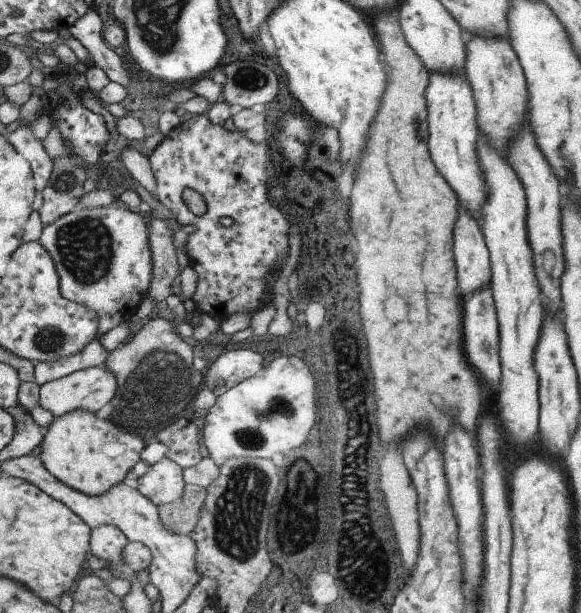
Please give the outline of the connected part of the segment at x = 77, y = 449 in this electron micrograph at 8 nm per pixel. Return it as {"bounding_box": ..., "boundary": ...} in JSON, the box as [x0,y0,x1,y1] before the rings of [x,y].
{"bounding_box":[38,410,144,496],"boundary":[[[71,410],[51,420],[44,429],[38,454],[41,464],[53,478],[69,488],[99,496],[119,484],[137,461],[144,442],[139,434],[127,434],[107,419],[99,419],[87,410]]]}

